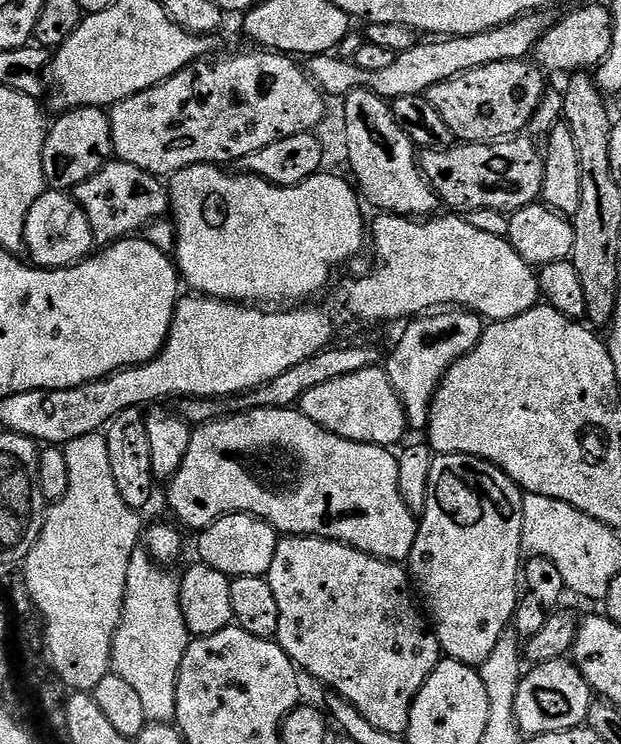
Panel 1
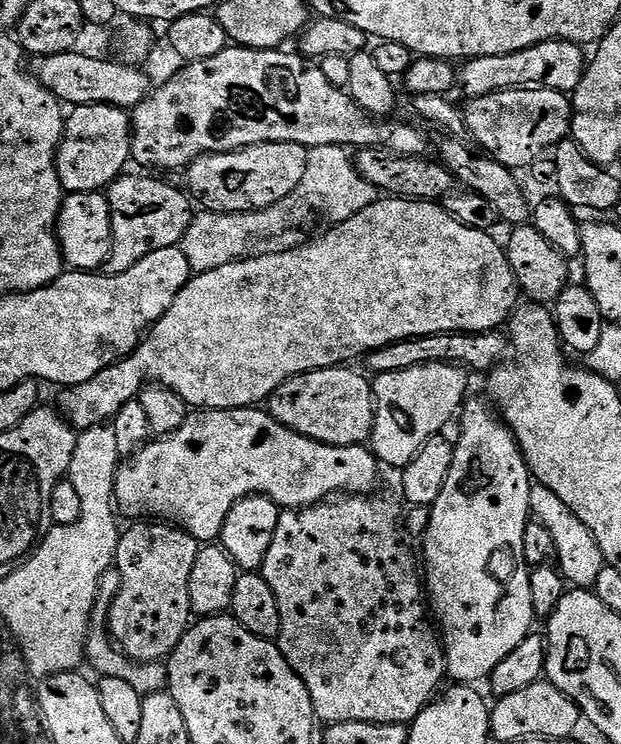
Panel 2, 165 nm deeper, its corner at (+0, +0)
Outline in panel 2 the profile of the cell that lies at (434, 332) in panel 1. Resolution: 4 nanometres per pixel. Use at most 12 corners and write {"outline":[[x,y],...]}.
{"outline":[[423,364],[371,381],[370,450],[403,470],[461,411],[469,373]]}

